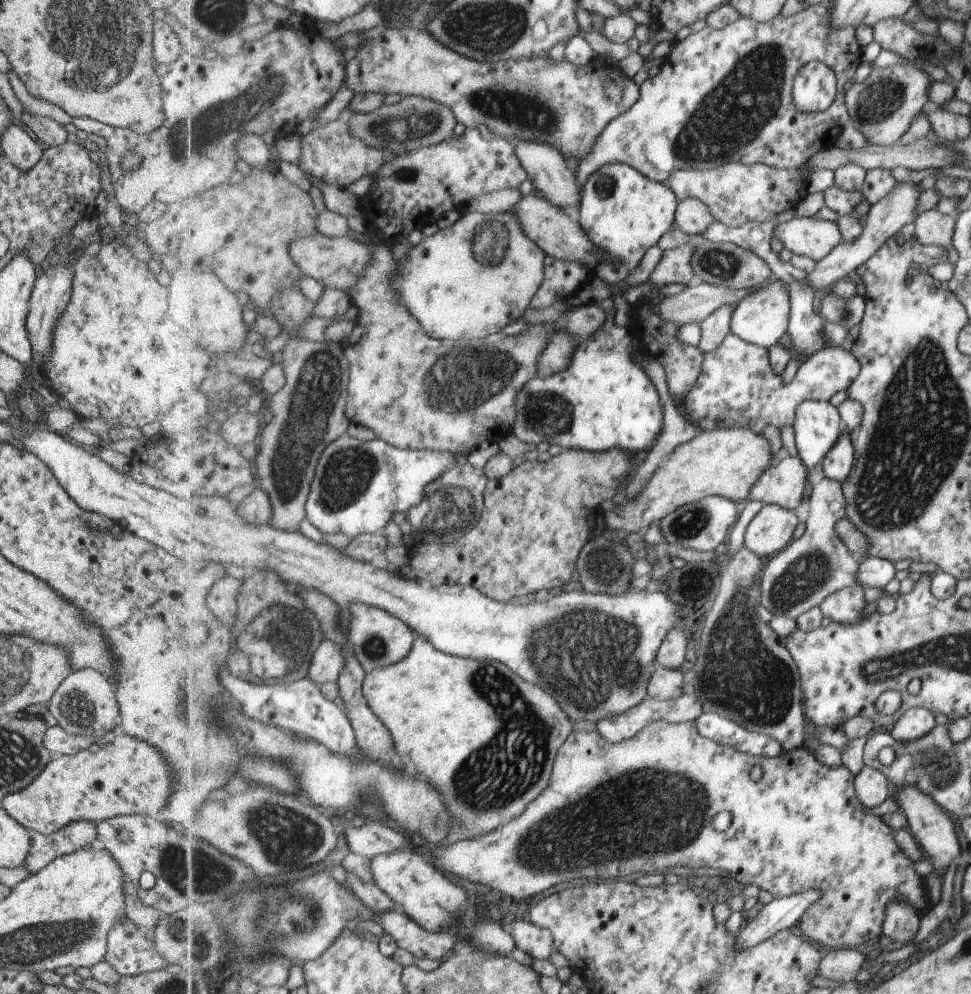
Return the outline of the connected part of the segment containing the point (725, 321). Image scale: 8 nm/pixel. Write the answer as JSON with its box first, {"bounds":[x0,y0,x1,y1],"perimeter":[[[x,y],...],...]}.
{"bounds":[698,303,736,354],"perimeter":[[[735,303],[723,305],[701,322],[702,335],[698,347],[705,354],[717,350],[732,333],[732,318],[736,308]]]}

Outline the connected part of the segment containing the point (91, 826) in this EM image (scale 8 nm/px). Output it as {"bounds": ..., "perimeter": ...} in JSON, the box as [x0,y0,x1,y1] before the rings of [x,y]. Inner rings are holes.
{"bounds":[21,819,96,875],"perimeter":[[[81,819],[48,835],[29,830],[30,847],[21,865],[32,875],[54,858],[96,843],[96,824]]]}

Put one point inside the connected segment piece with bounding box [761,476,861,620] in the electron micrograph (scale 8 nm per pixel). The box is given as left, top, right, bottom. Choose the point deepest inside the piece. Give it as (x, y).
(816, 565)

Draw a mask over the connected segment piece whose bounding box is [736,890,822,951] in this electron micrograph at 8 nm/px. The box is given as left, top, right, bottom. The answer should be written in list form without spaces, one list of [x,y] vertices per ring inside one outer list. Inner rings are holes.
[[[810,890],[790,897],[774,898],[753,920],[744,922],[736,933],[736,950],[752,949],[778,932],[795,928],[806,910],[818,901],[821,893]]]

